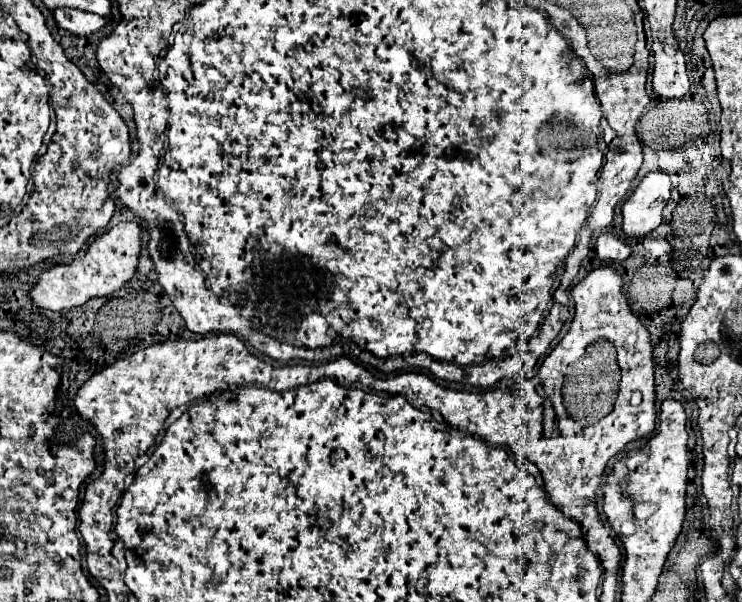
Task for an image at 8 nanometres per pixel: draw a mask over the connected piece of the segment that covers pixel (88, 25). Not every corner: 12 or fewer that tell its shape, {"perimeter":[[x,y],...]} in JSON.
{"perimeter":[[52,10],[60,28],[90,36],[106,24],[98,14]]}

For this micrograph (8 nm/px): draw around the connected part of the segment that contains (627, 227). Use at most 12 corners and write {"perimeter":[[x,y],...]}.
{"perimeter":[[648,172],[622,206],[622,232],[644,236],[662,222],[670,176]]}

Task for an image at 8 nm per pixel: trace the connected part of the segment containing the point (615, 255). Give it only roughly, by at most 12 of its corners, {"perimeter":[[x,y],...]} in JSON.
{"perimeter":[[604,232],[596,254],[606,264],[622,262],[632,252],[620,234]]}

